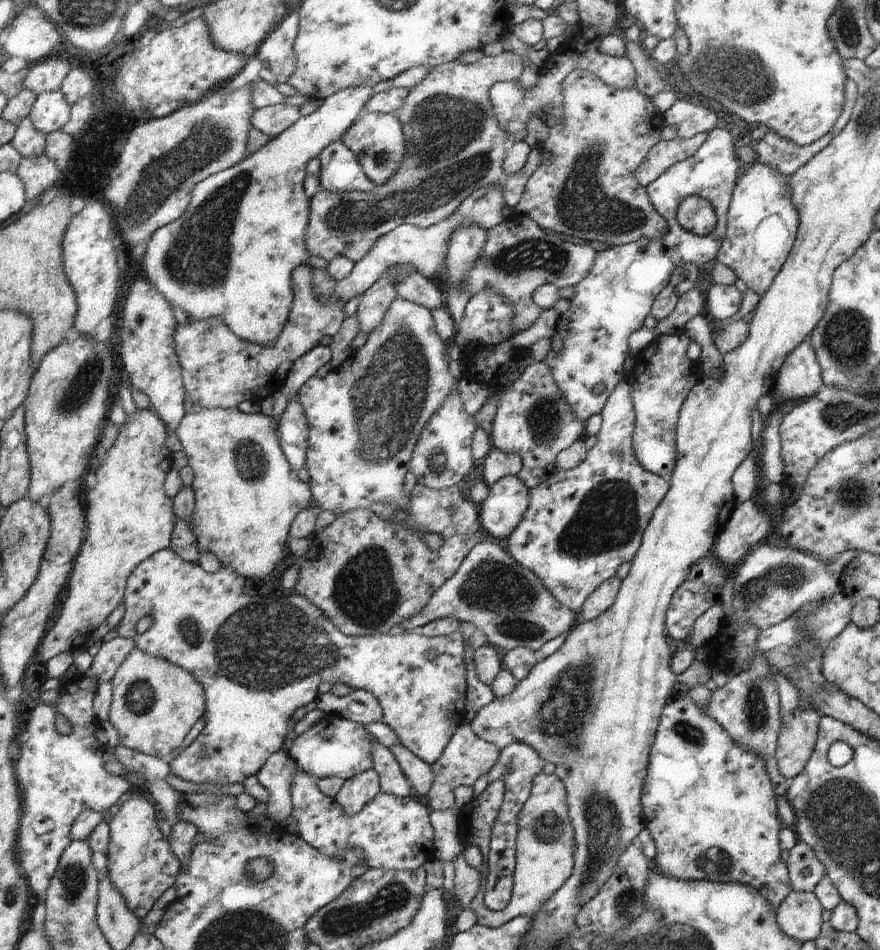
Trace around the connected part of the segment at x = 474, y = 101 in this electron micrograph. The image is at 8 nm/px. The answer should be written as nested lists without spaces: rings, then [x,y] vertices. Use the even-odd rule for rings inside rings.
[[[506,51],[498,56],[484,56],[478,62],[466,66],[455,60],[432,68],[426,79],[409,90],[401,107],[393,113],[401,123],[406,146],[399,168],[384,185],[375,184],[375,190],[368,193],[318,190],[309,200],[309,224],[305,235],[308,251],[328,262],[339,255],[346,256],[354,263],[359,262],[372,249],[374,242],[394,227],[409,223],[424,229],[442,223],[460,208],[470,194],[481,187],[499,187],[504,203],[508,207],[517,207],[526,182],[538,169],[538,164],[526,164],[518,173],[505,172],[503,161],[507,156],[506,140],[509,134],[497,120],[489,91],[500,82],[516,83],[522,77],[524,68],[523,58]]]

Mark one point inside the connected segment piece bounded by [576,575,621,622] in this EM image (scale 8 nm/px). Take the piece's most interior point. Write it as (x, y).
(604, 596)

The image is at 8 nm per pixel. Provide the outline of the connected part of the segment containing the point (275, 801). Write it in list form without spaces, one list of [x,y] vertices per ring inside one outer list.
[[[279,751],[255,775],[259,784],[268,792],[267,817],[279,825],[293,814],[291,781],[299,774],[299,767],[288,752]]]

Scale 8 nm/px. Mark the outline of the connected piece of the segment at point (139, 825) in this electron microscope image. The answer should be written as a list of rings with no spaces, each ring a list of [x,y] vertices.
[[[130,791],[121,805],[120,811],[109,824],[109,878],[124,896],[128,909],[144,919],[156,900],[175,885],[175,877],[181,870],[181,864],[162,835],[158,822],[159,811],[145,791]]]

